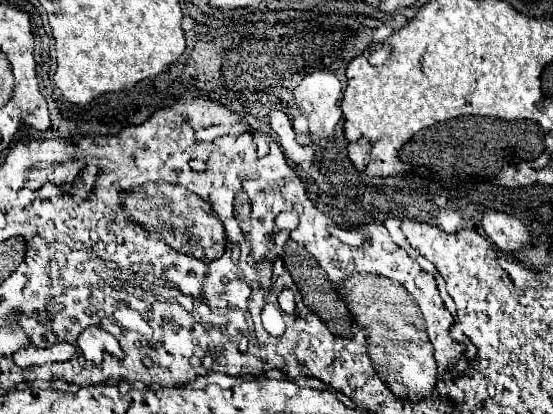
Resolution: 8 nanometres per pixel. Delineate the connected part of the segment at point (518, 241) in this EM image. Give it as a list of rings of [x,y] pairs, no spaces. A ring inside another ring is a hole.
[[[485,210],[481,214],[481,228],[485,230],[487,238],[503,252],[513,252],[529,242],[529,230],[513,214]]]

